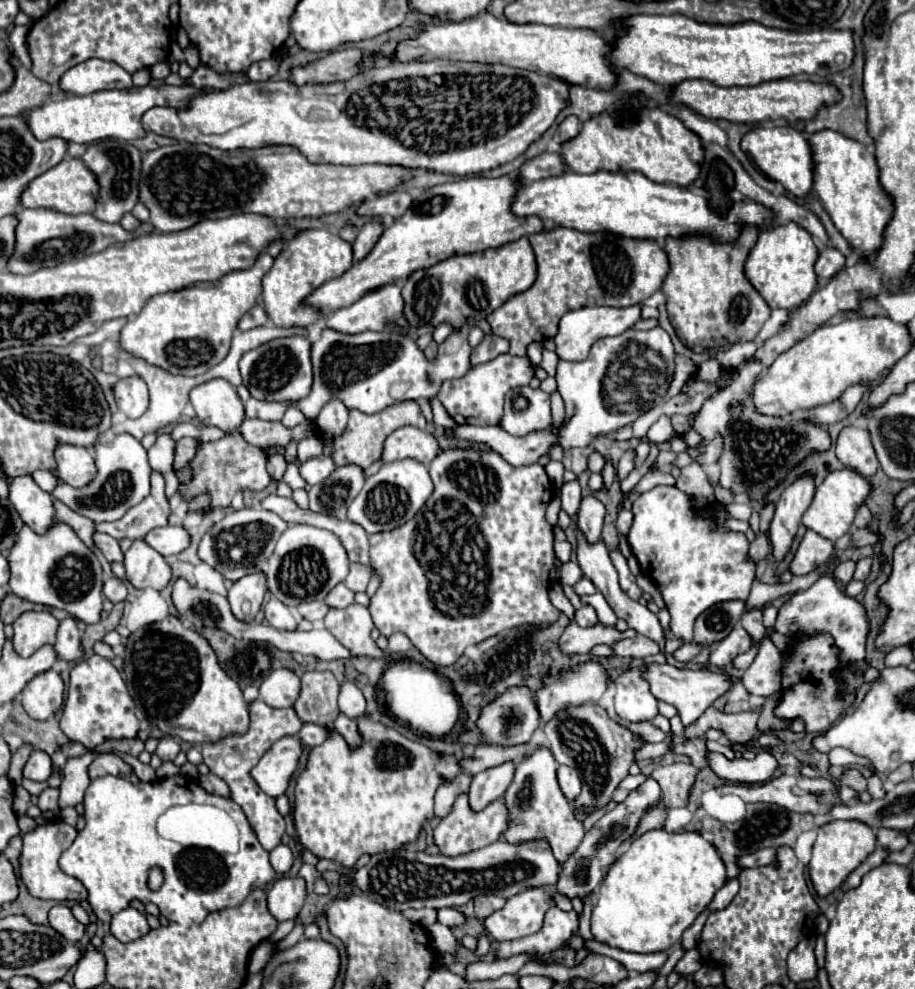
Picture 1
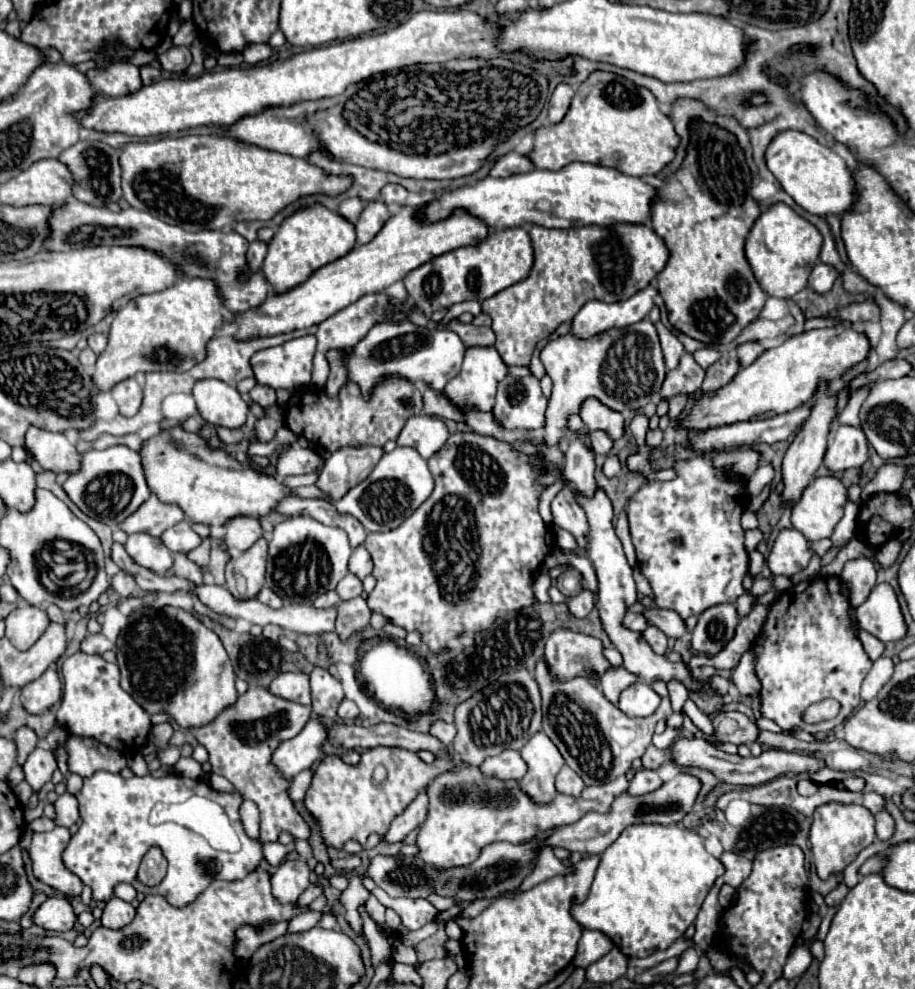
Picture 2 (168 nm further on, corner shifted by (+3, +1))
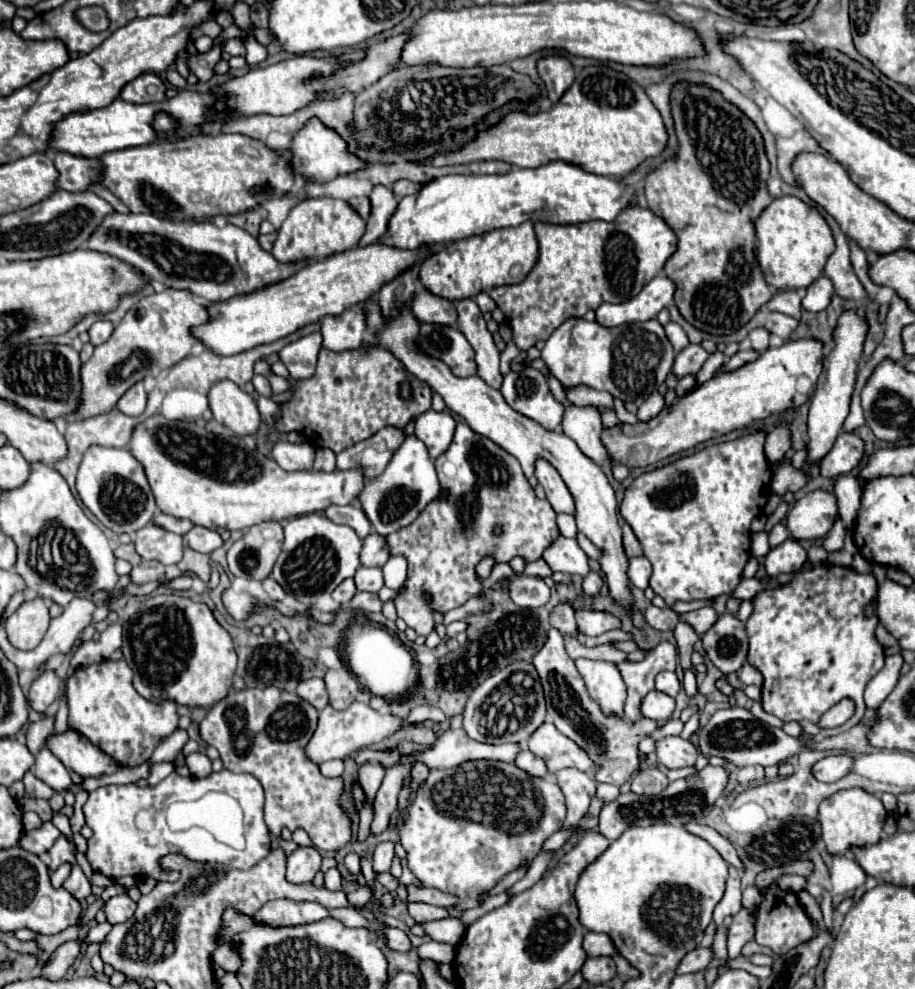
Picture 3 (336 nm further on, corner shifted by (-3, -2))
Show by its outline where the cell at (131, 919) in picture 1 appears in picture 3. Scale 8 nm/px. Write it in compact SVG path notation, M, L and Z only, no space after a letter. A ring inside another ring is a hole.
M123 893L123 895L117 895L117 897L111 897L111 899L105 903L105 907L103 907L103 911L105 911L105 915L107 915L107 921L109 921L111 925L129 921L129 919L133 917L135 909L137 909L137 903L135 903L129 895L125 895L125 893Z

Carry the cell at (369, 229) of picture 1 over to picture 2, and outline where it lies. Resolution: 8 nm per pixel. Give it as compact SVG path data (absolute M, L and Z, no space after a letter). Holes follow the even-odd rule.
M373 200L367 202L367 206L363 208L355 230L357 230L357 244L367 244L369 240L375 238L375 234L383 228L383 224L389 220L389 210L381 200Z

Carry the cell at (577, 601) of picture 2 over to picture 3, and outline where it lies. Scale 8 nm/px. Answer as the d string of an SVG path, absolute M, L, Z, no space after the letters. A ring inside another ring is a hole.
M591 571L591 573L583 579L583 593L595 597L595 595L599 595L601 585L603 585L603 579L599 577L599 573L593 573L593 571Z

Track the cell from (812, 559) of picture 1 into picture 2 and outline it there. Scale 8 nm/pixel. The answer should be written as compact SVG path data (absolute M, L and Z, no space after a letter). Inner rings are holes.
M785 528L773 542L773 548L767 556L767 566L773 574L791 578L809 564L811 556L813 552L809 550L809 542L805 540L805 536L793 528Z

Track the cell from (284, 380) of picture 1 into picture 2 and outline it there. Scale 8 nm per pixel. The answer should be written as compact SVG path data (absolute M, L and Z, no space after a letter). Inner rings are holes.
M315 336L293 338L281 346L261 350L251 364L255 380L271 388L299 392L311 384L311 362L315 354Z

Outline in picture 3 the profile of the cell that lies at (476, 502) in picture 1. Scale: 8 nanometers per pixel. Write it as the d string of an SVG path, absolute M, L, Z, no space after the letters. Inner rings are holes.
M457 425L453 443L443 455L435 459L435 469L445 497L431 501L419 519L411 523L411 527L403 527L403 531L395 531L385 539L391 555L403 555L407 559L407 579L393 597L393 603L397 617L401 617L407 627L415 629L417 635L431 633L433 611L447 613L449 609L461 607L469 597L473 597L473 593L483 591L475 567L485 557L493 557L495 563L509 563L513 557L523 557L529 565L541 559L543 551L559 537L553 507L547 503L547 499L539 499L535 495L533 487L521 471L519 461L491 439L475 433L469 425Z

